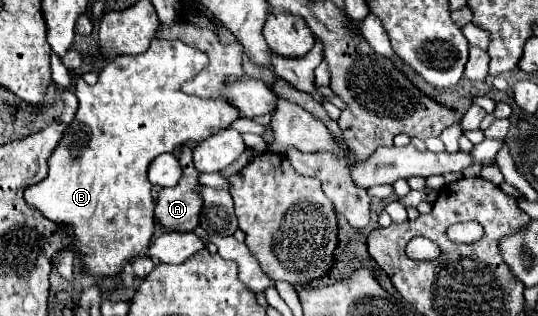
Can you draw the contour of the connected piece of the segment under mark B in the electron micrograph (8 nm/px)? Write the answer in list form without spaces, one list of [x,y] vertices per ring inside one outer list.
[[[154,38],[146,54],[122,54],[114,58],[102,70],[98,84],[94,86],[88,86],[81,75],[74,75],[76,96],[80,100],[78,112],[50,154],[48,176],[24,192],[26,202],[40,210],[48,220],[72,228],[70,246],[76,254],[80,254],[82,270],[90,276],[112,278],[110,290],[122,286],[118,276],[122,274],[124,266],[148,248],[154,234],[154,198],[150,194],[152,184],[146,178],[148,164],[158,154],[174,152],[176,146],[182,146],[188,140],[206,140],[214,134],[214,130],[224,130],[236,118],[240,118],[238,110],[224,98],[202,100],[198,96],[186,96],[180,90],[180,86],[186,80],[192,80],[206,64],[208,56],[204,52],[198,52],[180,40]]]

